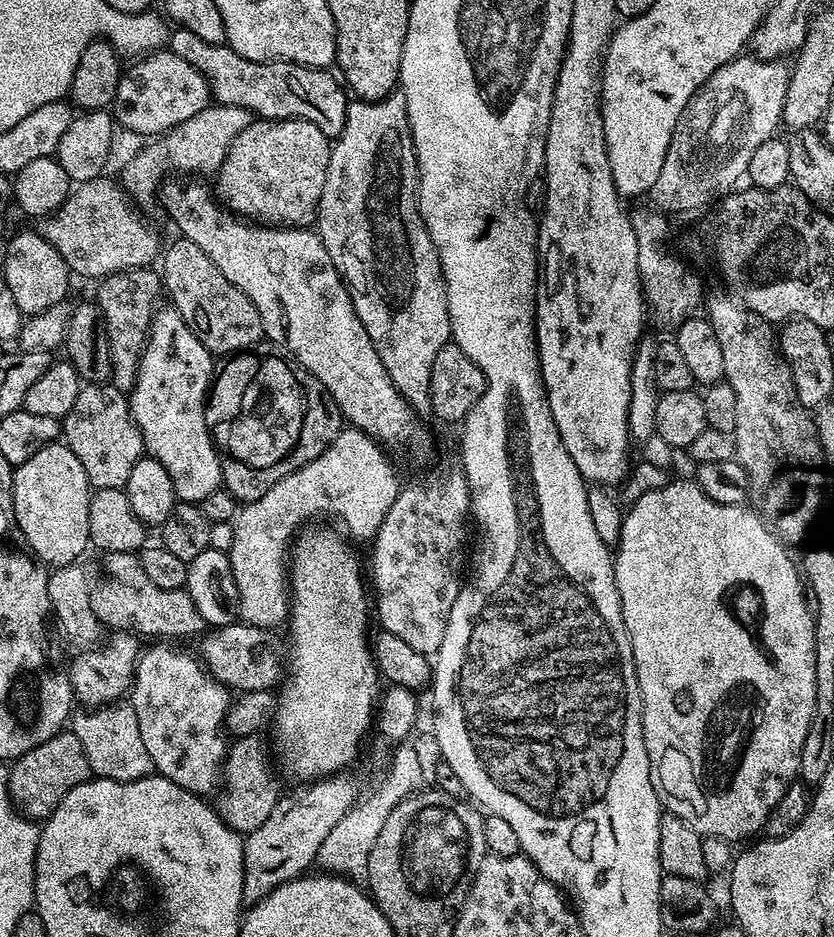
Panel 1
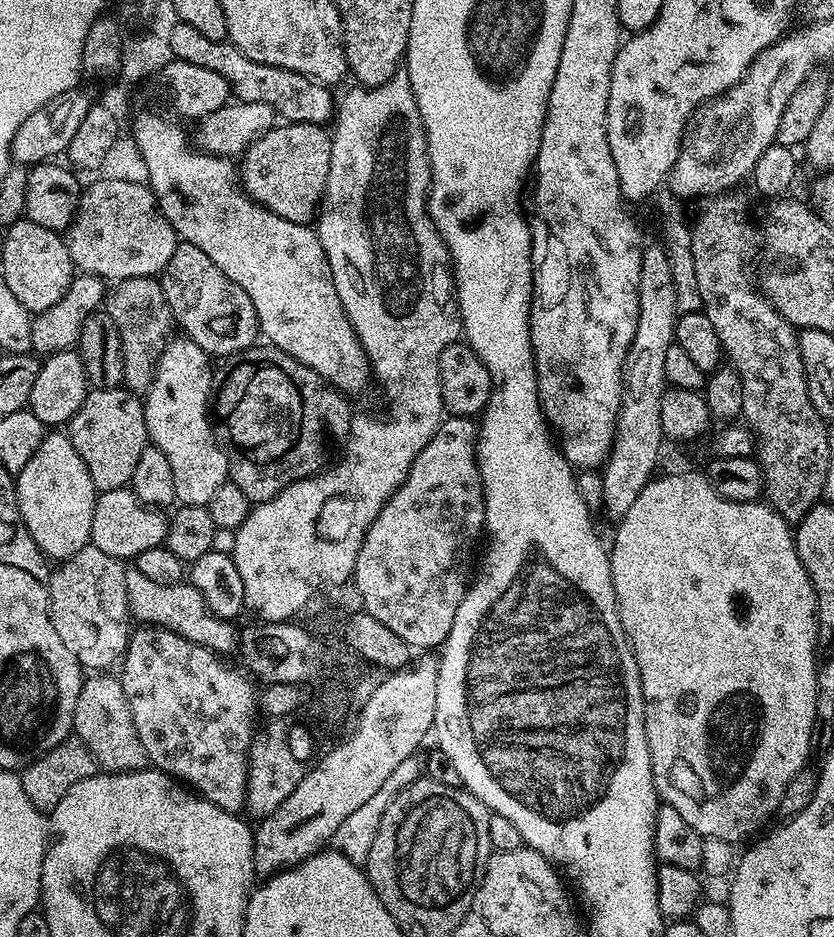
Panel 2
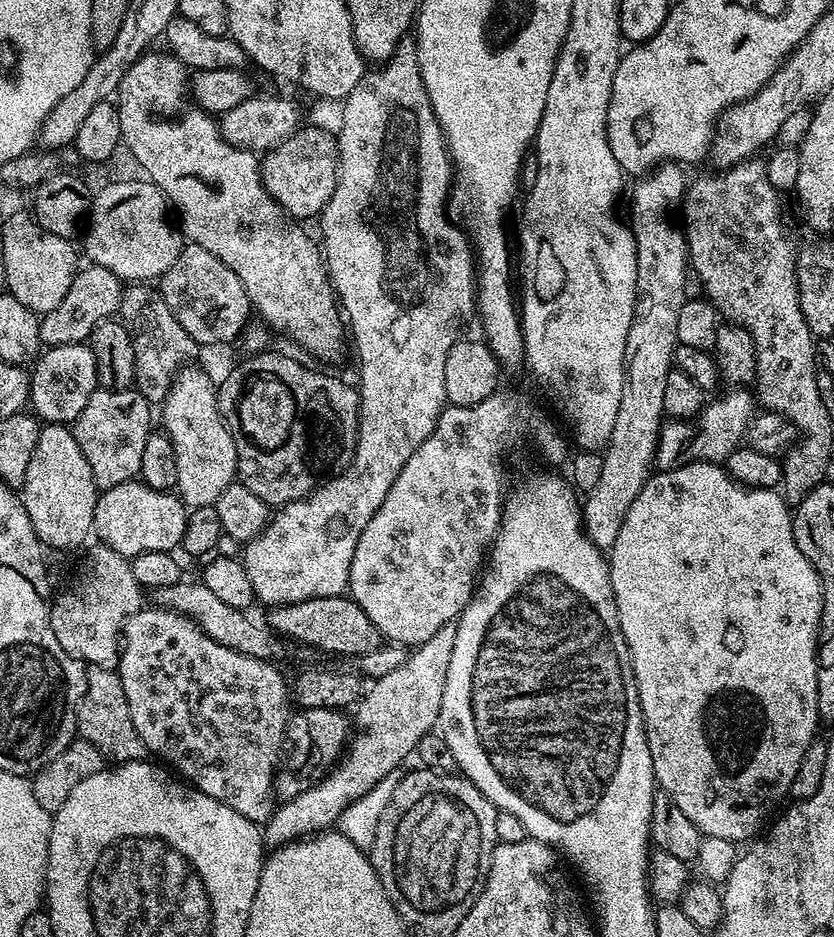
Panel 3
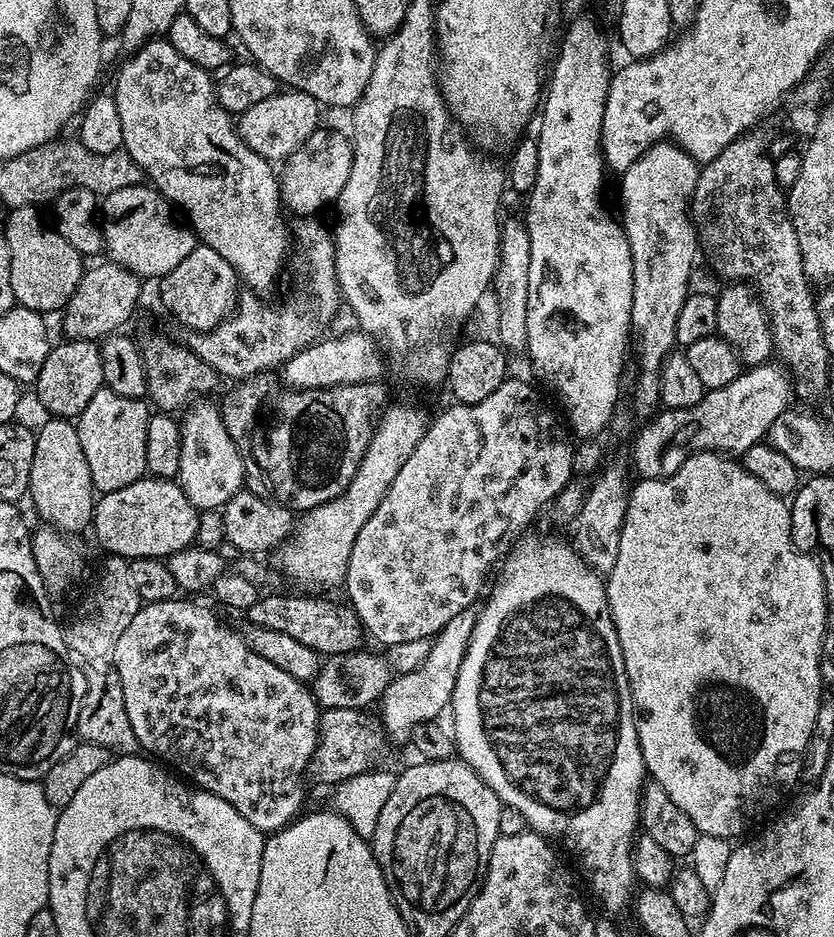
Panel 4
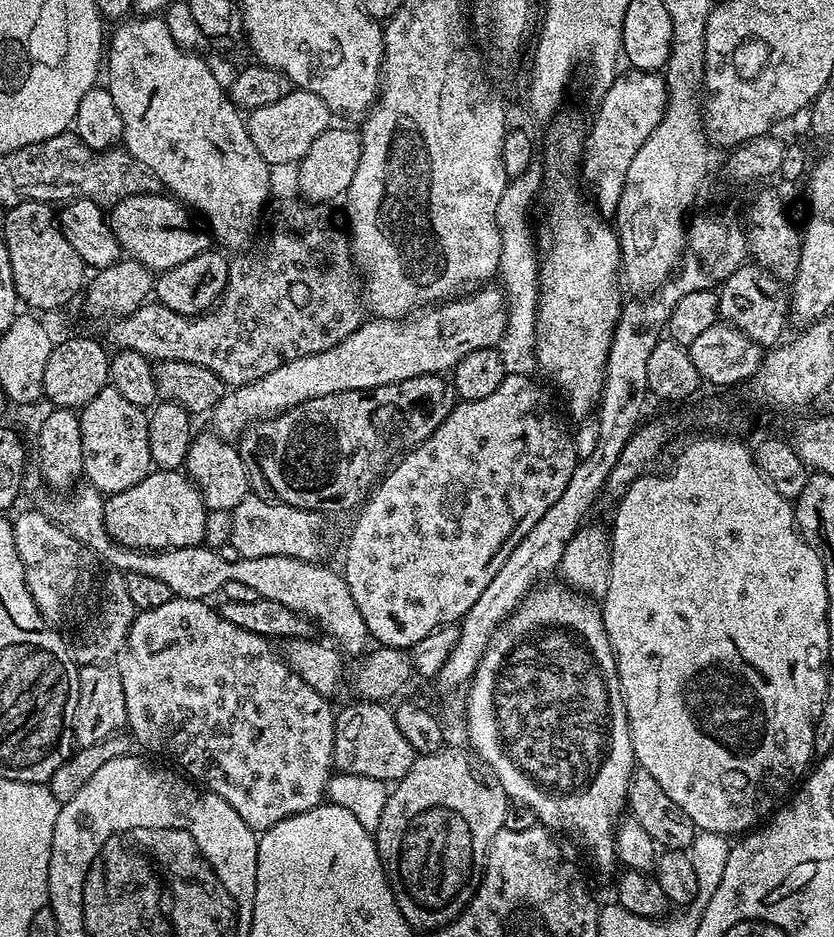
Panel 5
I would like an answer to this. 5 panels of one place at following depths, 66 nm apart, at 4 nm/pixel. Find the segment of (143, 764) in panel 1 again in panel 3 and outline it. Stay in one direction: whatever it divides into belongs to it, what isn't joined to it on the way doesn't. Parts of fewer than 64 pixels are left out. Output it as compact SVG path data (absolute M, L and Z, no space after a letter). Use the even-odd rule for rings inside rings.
M111 668L87 669L88 685L76 711L76 731L88 743L98 746L105 761L128 764L149 755L148 748L138 738L134 722L130 718L130 706L126 706L126 690L122 690L119 671Z

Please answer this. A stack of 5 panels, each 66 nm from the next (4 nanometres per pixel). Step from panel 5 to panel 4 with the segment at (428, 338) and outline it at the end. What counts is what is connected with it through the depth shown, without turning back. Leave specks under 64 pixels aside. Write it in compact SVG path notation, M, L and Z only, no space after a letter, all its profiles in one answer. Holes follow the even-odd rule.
M353 330L345 336L317 340L304 348L282 366L282 380L293 390L305 388L333 388L343 384L367 384L375 381L380 372L382 352L372 337L365 332Z

